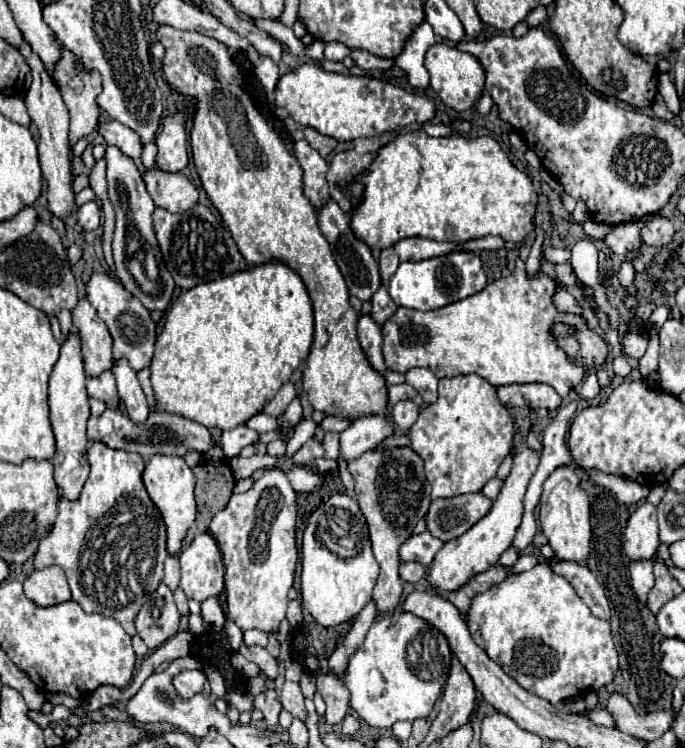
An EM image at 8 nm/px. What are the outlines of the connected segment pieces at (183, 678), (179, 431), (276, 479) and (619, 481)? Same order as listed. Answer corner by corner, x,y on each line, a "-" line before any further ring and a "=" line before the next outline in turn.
183,670
181,674
177,674
173,684
183,698
191,698
191,696
195,696
203,690
205,678
207,676
205,676
203,670
=
107,408
101,416
91,416
89,424
87,424
87,438
91,442
99,440
105,442
109,448
119,448
119,450
127,450
127,452
137,452
141,456
155,456
155,454
169,454
169,456
185,456
187,452
207,452
215,446
215,440
211,438
211,432
201,426
199,422
187,420
179,414
169,414
163,410
151,412
147,422
137,426
129,420
129,416
125,412
121,412
119,408
=
273,466
263,472
263,476
253,484
251,490
243,494
231,496
225,510
217,512
211,522
211,536
217,540
219,550
223,550
223,564
225,564
225,592
229,604
229,618
241,630
261,630
261,632
277,632
281,620
285,618
287,610
287,594
293,586
295,568
299,560
297,544
295,544
295,522
297,522
297,492
291,488
287,474
=
589,470
589,476
591,476
593,484
599,484
607,490
613,490
617,500
623,504
635,504
635,502
647,498
647,494
649,494
647,486
641,486
637,482
629,482
625,478
617,478
617,476
609,476
609,474
597,474
597,470

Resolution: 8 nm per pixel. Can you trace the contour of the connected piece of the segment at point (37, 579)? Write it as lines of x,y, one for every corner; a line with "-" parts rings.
59,566
35,570
25,580
25,594
31,602
43,608
71,600
71,590
67,586
65,572

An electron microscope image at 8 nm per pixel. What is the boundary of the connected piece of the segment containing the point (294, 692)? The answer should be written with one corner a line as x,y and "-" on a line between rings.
285,682
281,696
279,696
279,702
281,702
283,710
287,710
293,718
299,718
301,722
307,720
307,710
305,710
305,704
303,704
303,694
301,694
299,684

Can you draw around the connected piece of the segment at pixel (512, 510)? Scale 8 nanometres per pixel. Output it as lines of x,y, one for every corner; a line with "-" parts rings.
531,448
515,454
513,470
505,478
505,484
503,484
497,500
493,502
491,512
485,518
481,518
481,522
477,522
463,536
445,542
445,546
435,554
435,558
431,562
431,570
427,574
427,584
431,588
443,590
443,592
455,592
463,584
467,584
473,576
477,576
477,574
485,572
487,568
491,568
493,564
497,564
499,556
511,546
511,542
515,538
515,530
521,524
523,496
525,496
525,490
527,490
527,484
529,484
533,472
539,466
539,458
541,458
541,452
531,450

